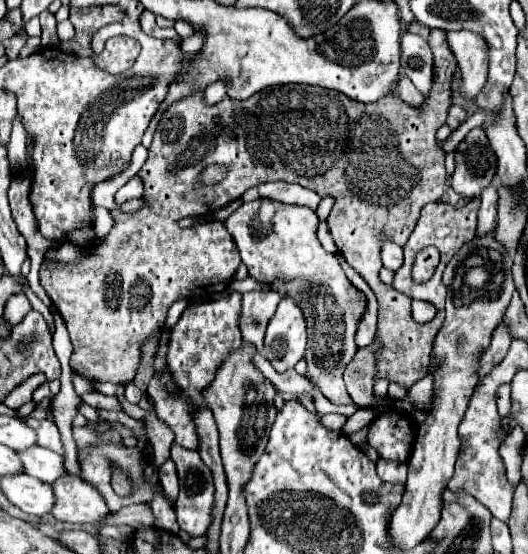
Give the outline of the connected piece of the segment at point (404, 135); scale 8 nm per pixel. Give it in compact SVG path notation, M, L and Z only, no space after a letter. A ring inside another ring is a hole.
M432 30L428 44L434 52L434 82L430 94L422 106L410 106L394 92L382 96L378 102L362 104L346 98L342 92L304 86L284 84L264 88L248 100L224 98L218 108L212 108L204 100L204 90L194 92L176 100L160 118L150 146L146 164L140 170L144 180L146 208L136 214L112 212L116 224L106 236L106 242L98 244L82 262L74 266L44 266L40 270L40 284L54 302L56 310L66 322L74 352L70 366L76 374L98 380L124 384L134 380L138 366L142 364L142 344L150 336L160 336L166 324L168 308L180 298L210 298L226 290L232 282L234 272L240 266L240 256L232 236L226 232L220 220L196 224L192 228L180 228L176 220L184 216L202 216L214 212L234 200L238 200L248 188L262 182L292 182L314 190L320 196L332 194L336 204L332 208L327 225L346 262L368 282L378 298L378 332L382 352L378 356L378 376L386 376L392 382L400 382L410 388L414 382L428 374L434 338L444 322L444 312L438 312L432 322L418 324L411 314L412 299L380 280L382 260L380 234L386 234L398 246L404 246L418 222L420 210L428 202L438 202L446 194L446 168L444 150L436 144L436 130L444 124L450 106L450 80L454 74L456 60L444 42L444 30ZM224 128L230 128L234 136L228 136ZM398 152L402 158L396 158ZM210 164L226 166L226 178L218 184L196 184L204 168Z

